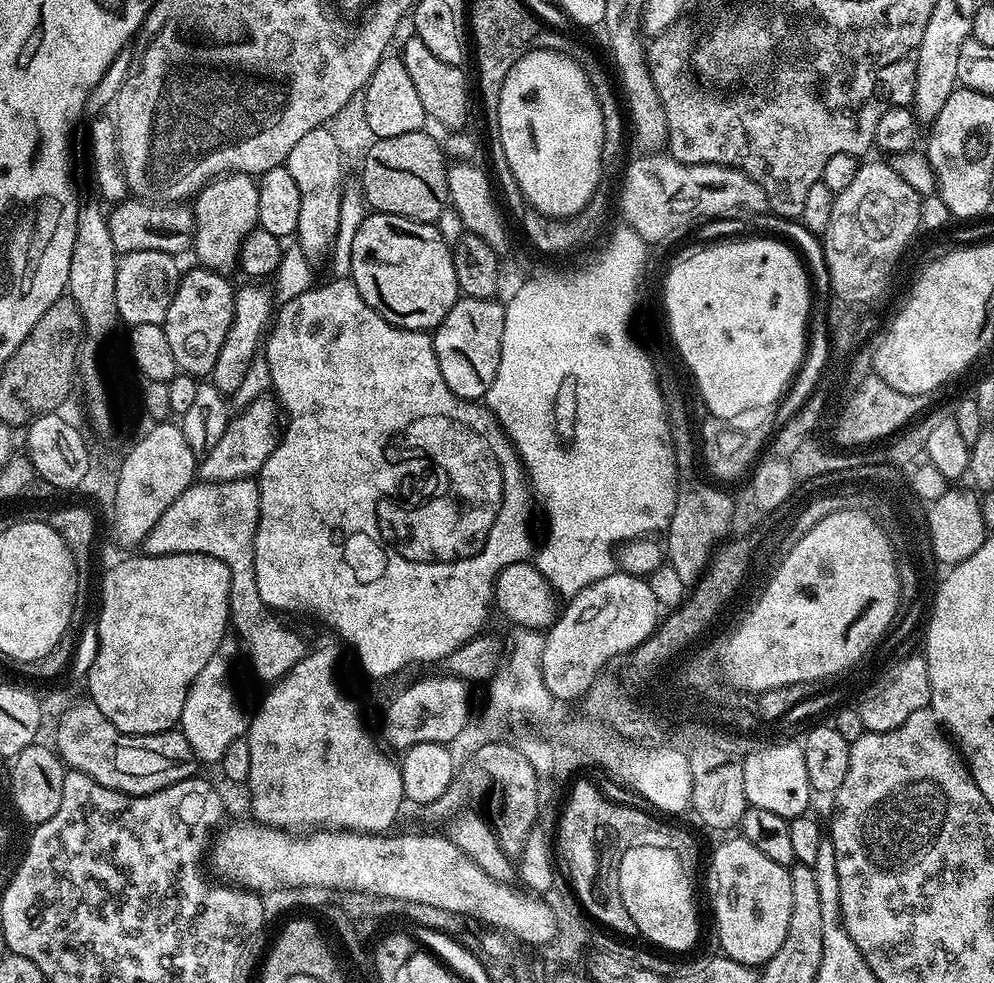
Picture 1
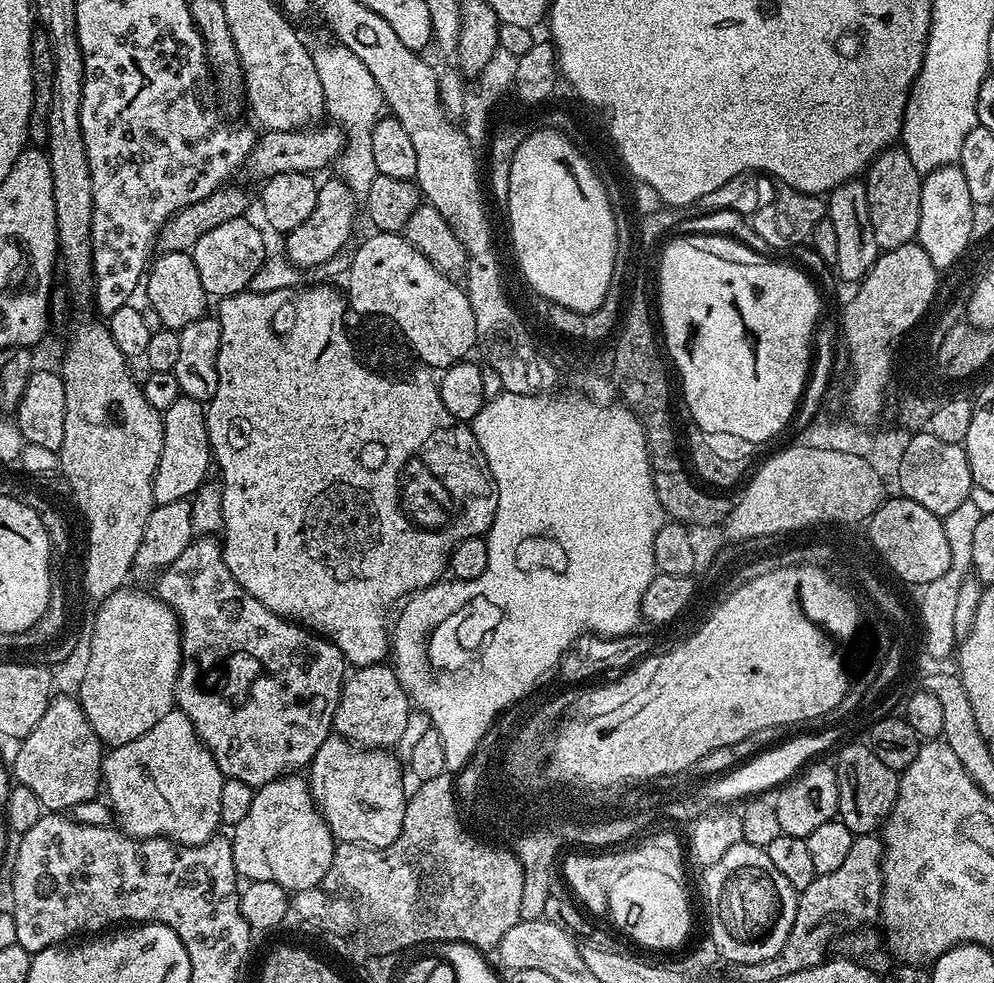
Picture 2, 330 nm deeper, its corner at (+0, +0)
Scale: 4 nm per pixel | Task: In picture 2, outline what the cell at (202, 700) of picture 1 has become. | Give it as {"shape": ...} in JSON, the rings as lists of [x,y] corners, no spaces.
{"shape":[[[173,710],[134,742],[117,744],[102,760],[102,788],[127,836],[159,836],[177,844],[201,844],[221,827],[219,802],[226,777],[196,737],[188,716]]]}

